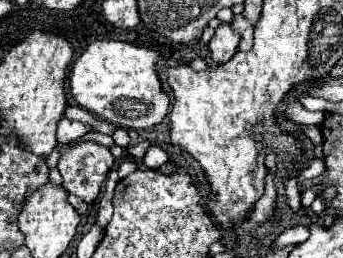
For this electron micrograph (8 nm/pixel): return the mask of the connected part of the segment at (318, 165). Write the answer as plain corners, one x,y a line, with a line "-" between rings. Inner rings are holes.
314,158
309,163
309,165
302,171
302,173
297,178
298,188
301,192
301,184
304,180
315,178
323,172
325,165
323,159

